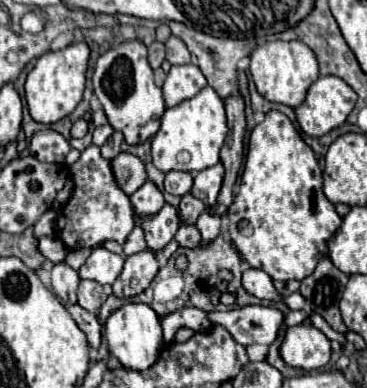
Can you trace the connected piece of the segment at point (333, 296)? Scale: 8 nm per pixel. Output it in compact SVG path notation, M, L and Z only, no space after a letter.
M326 257L318 263L314 273L306 277L300 285L300 293L308 301L310 309L322 315L328 321L328 325L342 335L348 333L348 327L342 323L338 303L342 299L342 291L346 283L348 283L348 275L336 269L332 261Z

